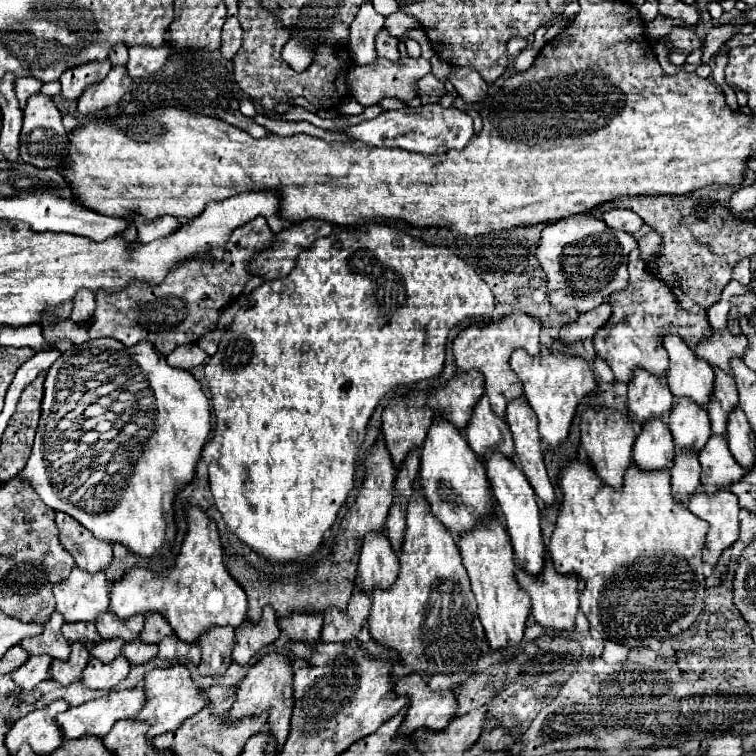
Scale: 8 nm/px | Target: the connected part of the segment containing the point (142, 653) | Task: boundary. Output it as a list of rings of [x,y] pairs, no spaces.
[[[137,640],[137,642],[127,642],[125,648],[123,648],[123,656],[131,662],[131,666],[147,664],[149,660],[153,660],[153,658],[157,656],[157,646],[143,644],[141,640]]]

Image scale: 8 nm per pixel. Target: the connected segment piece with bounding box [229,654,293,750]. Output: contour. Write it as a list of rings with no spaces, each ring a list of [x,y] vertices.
[[[279,654],[263,656],[257,664],[253,664],[249,668],[245,678],[241,680],[241,684],[237,688],[237,700],[231,706],[229,720],[239,722],[245,716],[261,716],[263,712],[267,712],[269,714],[269,718],[267,718],[269,734],[275,736],[277,748],[281,750],[287,740],[287,734],[289,734],[289,718],[291,718],[291,710],[293,710],[291,682],[293,682],[293,670],[291,670],[287,656],[279,656]]]

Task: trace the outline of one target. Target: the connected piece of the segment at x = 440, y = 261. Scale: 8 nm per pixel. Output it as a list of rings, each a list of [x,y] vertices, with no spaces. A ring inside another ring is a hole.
[[[365,224],[359,230],[339,230],[327,238],[315,240],[315,244],[297,258],[297,266],[285,280],[267,280],[251,292],[249,300],[233,318],[233,324],[223,334],[219,350],[205,364],[205,380],[209,384],[211,404],[215,412],[215,432],[203,448],[203,458],[207,458],[209,462],[211,494],[227,528],[267,562],[291,564],[303,558],[311,558],[321,550],[323,534],[335,524],[341,506],[347,502],[349,492],[355,488],[355,458],[365,442],[367,424],[377,404],[389,392],[395,392],[397,386],[437,378],[443,370],[445,342],[451,328],[475,318],[491,318],[495,310],[493,294],[489,286],[477,276],[477,272],[449,248],[425,242],[419,236],[423,232],[425,230],[415,230],[403,224]]]

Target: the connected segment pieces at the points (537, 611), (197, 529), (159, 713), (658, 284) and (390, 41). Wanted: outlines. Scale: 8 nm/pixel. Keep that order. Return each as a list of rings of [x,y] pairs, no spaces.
[[[547,556],[541,578],[529,578],[529,574],[525,574],[523,570],[517,570],[517,582],[531,598],[531,614],[537,620],[537,624],[541,624],[543,628],[559,628],[559,630],[567,630],[567,632],[571,632],[575,628],[579,596],[583,594],[583,588],[585,588],[581,578],[571,576],[571,574],[569,574],[569,578],[565,578],[563,574],[557,574],[557,570],[553,568],[553,562]]]
[[[199,508],[187,510],[189,530],[181,544],[175,566],[165,574],[153,574],[149,570],[133,568],[111,588],[111,606],[109,610],[127,620],[135,614],[157,612],[163,614],[173,628],[173,632],[183,642],[197,642],[213,626],[241,626],[247,618],[247,596],[233,582],[225,564],[223,548],[215,522],[203,514]]]
[[[181,664],[173,666],[173,668],[155,668],[151,672],[145,674],[145,706],[143,710],[137,714],[135,720],[139,722],[147,722],[149,724],[149,732],[147,732],[147,738],[155,738],[163,732],[169,732],[169,730],[175,730],[177,726],[181,726],[181,722],[193,714],[197,714],[203,706],[205,706],[205,696],[201,694],[201,690],[193,684],[191,676],[189,676],[189,670]]]
[[[633,250],[629,256],[629,284],[625,290],[611,294],[609,304],[613,306],[613,314],[609,322],[601,328],[601,334],[593,338],[593,346],[599,358],[603,358],[609,368],[615,374],[617,382],[629,382],[633,378],[635,368],[643,368],[649,374],[663,378],[669,368],[667,352],[661,344],[661,338],[665,332],[675,332],[683,338],[689,348],[697,348],[699,342],[705,342],[711,338],[713,328],[707,322],[707,312],[701,306],[693,306],[691,310],[683,310],[673,296],[673,292],[667,288],[667,284],[655,274],[645,268],[643,260],[639,258],[639,252]]]
[[[381,30],[377,34],[377,40],[375,40],[375,46],[377,46],[377,58],[387,58],[391,62],[397,62],[399,60],[399,50],[397,50],[397,44],[399,40],[389,36],[385,30]]]

